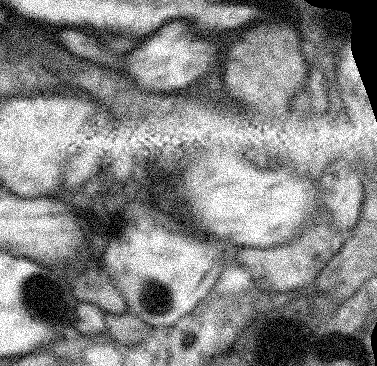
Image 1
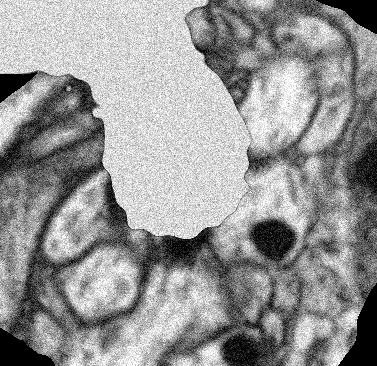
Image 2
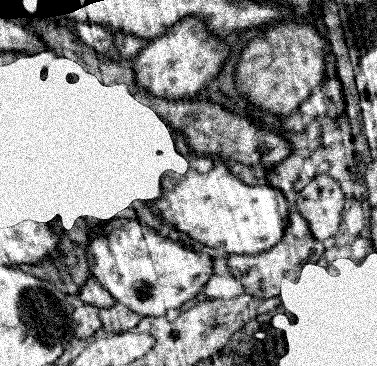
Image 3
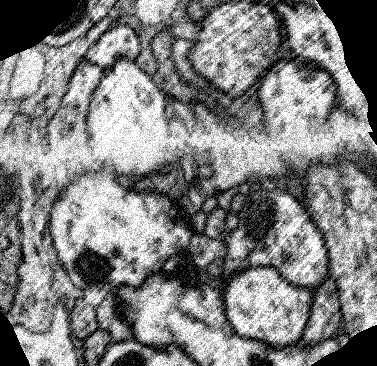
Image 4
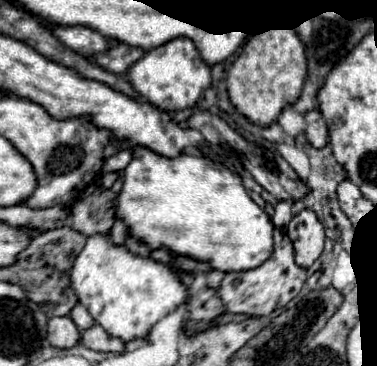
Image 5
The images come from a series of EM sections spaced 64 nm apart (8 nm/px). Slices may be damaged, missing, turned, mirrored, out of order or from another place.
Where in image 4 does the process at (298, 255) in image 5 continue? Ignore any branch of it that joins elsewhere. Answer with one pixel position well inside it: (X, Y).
(116, 41)

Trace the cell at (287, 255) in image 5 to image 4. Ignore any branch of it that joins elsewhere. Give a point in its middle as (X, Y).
(66, 135)

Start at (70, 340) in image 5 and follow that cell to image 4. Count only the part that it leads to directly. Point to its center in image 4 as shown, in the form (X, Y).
(94, 344)

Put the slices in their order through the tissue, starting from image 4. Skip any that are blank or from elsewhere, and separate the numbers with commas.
4, 2, 1, 3, 5

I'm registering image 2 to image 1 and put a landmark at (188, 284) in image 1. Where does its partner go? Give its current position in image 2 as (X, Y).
(285, 206)

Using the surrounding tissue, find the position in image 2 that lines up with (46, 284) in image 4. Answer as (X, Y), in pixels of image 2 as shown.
(321, 263)

